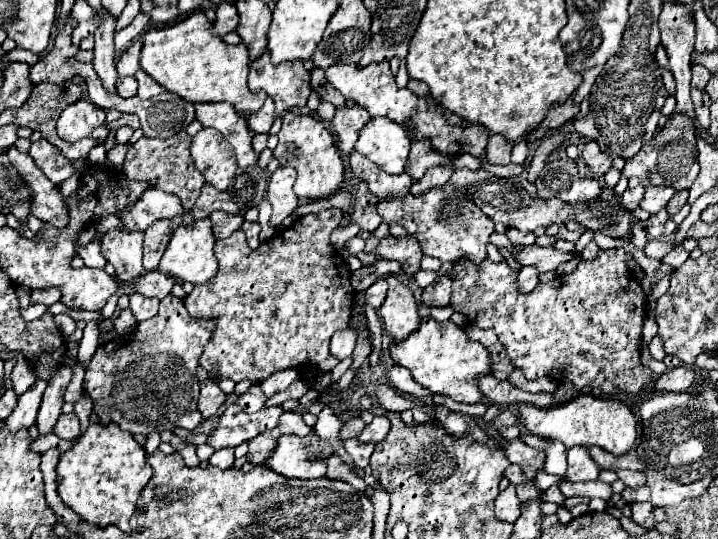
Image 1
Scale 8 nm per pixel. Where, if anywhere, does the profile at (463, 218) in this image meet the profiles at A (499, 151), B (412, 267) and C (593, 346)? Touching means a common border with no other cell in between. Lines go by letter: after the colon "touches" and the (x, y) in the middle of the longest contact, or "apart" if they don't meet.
A: apart
B: touches (417, 241)
C: touches (469, 260)

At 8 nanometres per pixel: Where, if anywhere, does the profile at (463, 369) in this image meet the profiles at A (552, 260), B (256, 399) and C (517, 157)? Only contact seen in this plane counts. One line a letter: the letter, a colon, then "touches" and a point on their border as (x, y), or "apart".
A: apart
B: apart
C: apart

